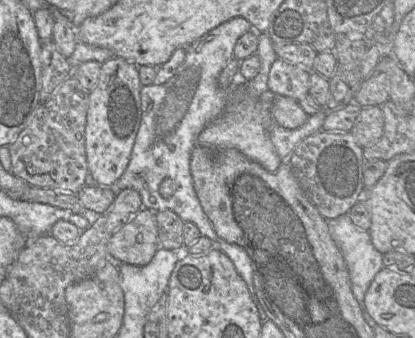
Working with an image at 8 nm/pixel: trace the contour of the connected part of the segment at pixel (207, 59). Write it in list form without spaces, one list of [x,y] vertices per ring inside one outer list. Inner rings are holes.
[[[242,17],[233,18],[219,25],[186,47],[184,61],[167,82],[161,85],[141,86],[141,121],[131,157],[124,173],[110,186],[115,194],[123,189],[137,191],[140,194],[143,208],[153,212],[166,209],[175,212],[183,222],[194,223],[200,234],[209,238],[214,244],[219,238],[196,195],[190,172],[190,156],[193,148],[198,145],[197,138],[199,134],[207,125],[218,119],[230,103],[230,94],[227,90],[219,87],[218,77],[233,58],[233,50],[237,40],[249,32],[250,29],[251,23]],[[165,178],[170,178],[174,184],[173,194],[169,198],[163,198],[159,193],[159,185]]]

